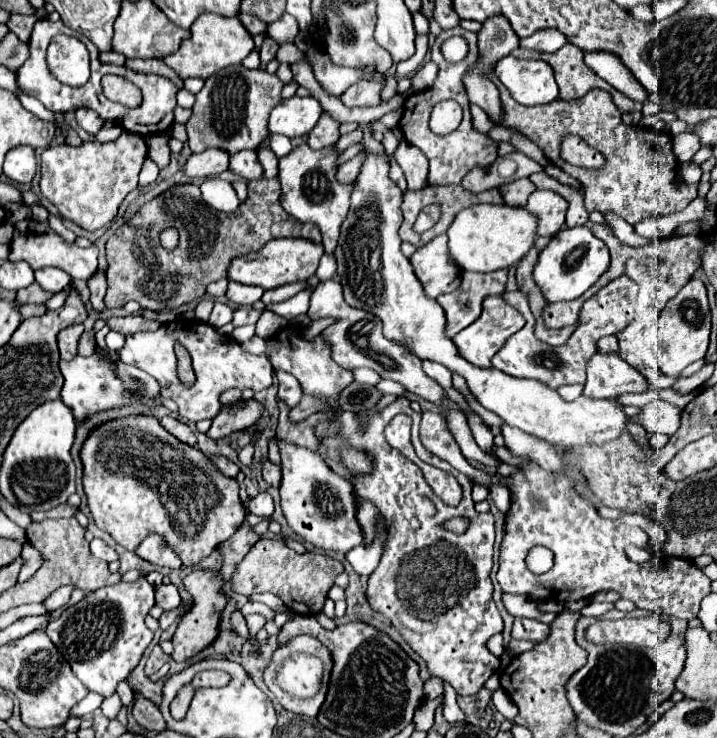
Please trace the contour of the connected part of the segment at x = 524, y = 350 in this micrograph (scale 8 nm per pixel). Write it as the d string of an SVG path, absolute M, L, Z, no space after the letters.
M617 277L613 279L607 287L603 287L599 293L595 293L591 299L587 299L579 311L579 319L575 325L573 335L567 339L565 345L561 347L553 347L547 343L541 343L535 335L533 335L533 327L535 327L535 319L529 311L527 305L527 297L521 291L513 291L513 293L505 293L503 299L505 303L509 303L511 307L515 307L523 317L525 317L525 327L519 329L517 333L513 333L505 345L495 353L493 357L493 367L513 375L513 377L523 377L523 379L537 379L541 383L545 383L551 389L559 389L561 385L569 385L569 383L585 383L585 365L589 361L589 357L593 357L595 353L595 343L597 339L605 337L605 335L613 335L621 329L625 329L633 317L635 317L635 297L639 293L639 285L627 277Z

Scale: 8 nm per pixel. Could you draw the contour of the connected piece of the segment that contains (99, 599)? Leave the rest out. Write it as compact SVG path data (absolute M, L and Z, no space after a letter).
M147 579L133 583L117 583L87 595L77 605L67 607L59 619L47 625L47 635L71 665L75 677L91 693L111 697L119 681L141 661L143 651L153 639L153 631L145 625L145 615L155 605L155 587Z

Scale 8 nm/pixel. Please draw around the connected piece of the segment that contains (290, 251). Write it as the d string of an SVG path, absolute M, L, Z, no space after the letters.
M273 239L263 249L249 253L245 257L237 257L231 261L229 279L243 285L257 285L263 289L277 289L287 283L307 281L315 275L319 259L323 255L323 247L311 243L307 239Z

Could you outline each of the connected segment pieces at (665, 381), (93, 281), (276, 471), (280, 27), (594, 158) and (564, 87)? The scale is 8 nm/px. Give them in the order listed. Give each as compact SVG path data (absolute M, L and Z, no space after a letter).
M643 369L643 375L645 375L645 379L649 379L649 385L651 385L651 389L655 389L655 391L673 387L675 381L677 381L677 377L667 377L667 375L663 375L661 371L653 371L653 369Z
M97 271L95 277L89 279L89 289L91 289L91 305L93 305L93 311L103 311L105 309L105 303L103 303L103 297L105 297L105 275Z
M263 459L263 479L267 485L271 487L279 487L281 485L281 467L271 463L269 459Z
M283 13L283 17L279 17L277 21L273 21L267 27L267 34L275 39L278 45L283 43L293 42L299 32L297 19L291 17L289 13Z
M577 135L563 137L561 157L567 163L571 163L575 167L583 167L583 169L601 169L601 167L605 167L605 157L597 149L587 145L583 139L579 139Z
M567 43L565 47L561 47L561 49L555 51L555 53L541 53L541 51L517 47L515 51L511 51L511 55L513 55L513 57L519 57L519 59L541 59L541 61L547 61L547 63L553 67L553 71L555 71L555 79L557 79L557 85L559 85L559 99L563 99L563 101L581 99L581 97L587 95L591 89L603 89L603 91L611 93L613 101L617 103L617 107L619 107L621 111L641 111L641 107L643 107L643 103L625 97L625 95L619 93L615 87L611 87L607 81L599 79L599 75L595 75L595 73L583 63L583 51L579 51L579 47L575 47L573 43Z

